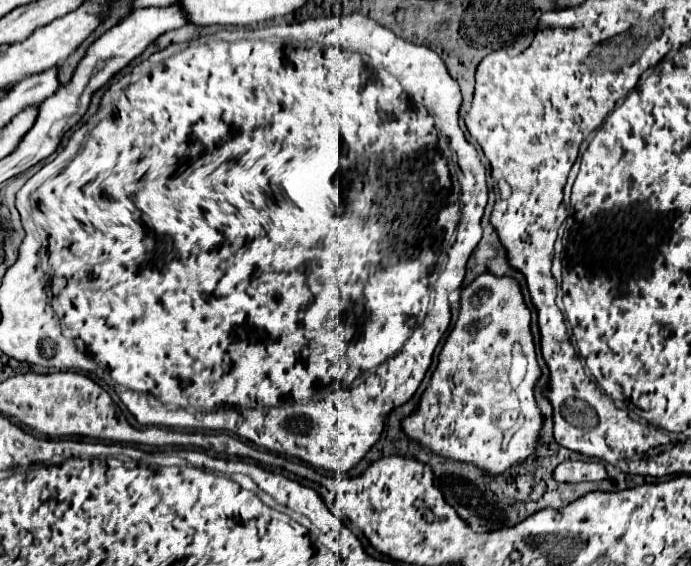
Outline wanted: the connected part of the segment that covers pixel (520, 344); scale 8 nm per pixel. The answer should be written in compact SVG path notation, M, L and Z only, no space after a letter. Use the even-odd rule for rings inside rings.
M482 272L460 290L460 312L450 336L444 342L437 366L416 410L402 420L404 432L410 440L430 448L438 456L472 464L486 476L496 476L516 464L524 464L536 452L544 416L534 398L534 388L542 372L536 362L534 340L530 334L530 310L516 278ZM512 356L520 356L524 362L524 372L516 382L508 376L512 372Z

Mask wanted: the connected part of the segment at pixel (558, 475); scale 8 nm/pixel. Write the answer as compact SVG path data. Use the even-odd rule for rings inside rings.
M566 460L554 468L556 482L584 482L584 480L604 480L606 470L598 462L582 462L582 460Z

